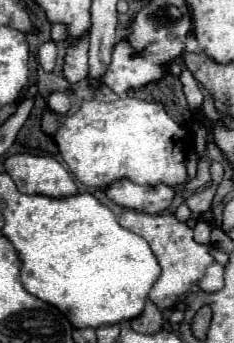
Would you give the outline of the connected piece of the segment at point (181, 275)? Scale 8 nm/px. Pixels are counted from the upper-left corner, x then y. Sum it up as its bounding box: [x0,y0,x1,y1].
[119,210,215,308]

